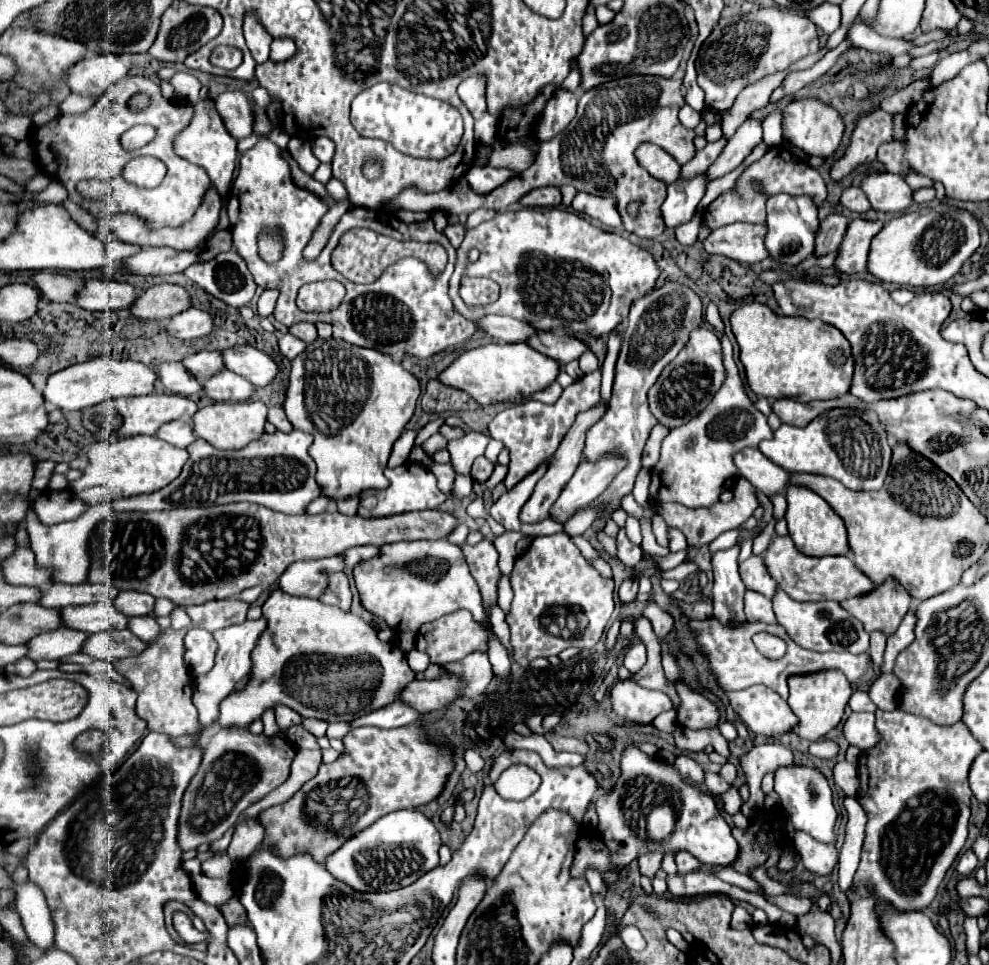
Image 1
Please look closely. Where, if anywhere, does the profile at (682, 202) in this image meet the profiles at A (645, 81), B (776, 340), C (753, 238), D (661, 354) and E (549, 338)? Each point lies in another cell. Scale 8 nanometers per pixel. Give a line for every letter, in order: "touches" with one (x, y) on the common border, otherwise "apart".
A: touches (661, 205)
B: apart
C: apart
D: apart
E: apart

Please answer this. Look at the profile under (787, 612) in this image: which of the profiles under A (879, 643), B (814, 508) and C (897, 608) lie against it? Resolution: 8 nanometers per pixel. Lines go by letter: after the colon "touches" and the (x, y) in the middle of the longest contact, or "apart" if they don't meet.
A: touches (869, 643)
B: apart
C: touches (855, 617)

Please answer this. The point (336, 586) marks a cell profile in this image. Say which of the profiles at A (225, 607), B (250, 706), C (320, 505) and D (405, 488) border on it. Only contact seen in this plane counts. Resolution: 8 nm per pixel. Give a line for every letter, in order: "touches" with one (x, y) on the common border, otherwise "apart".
A: apart
B: touches (333, 605)
C: apart
D: apart

